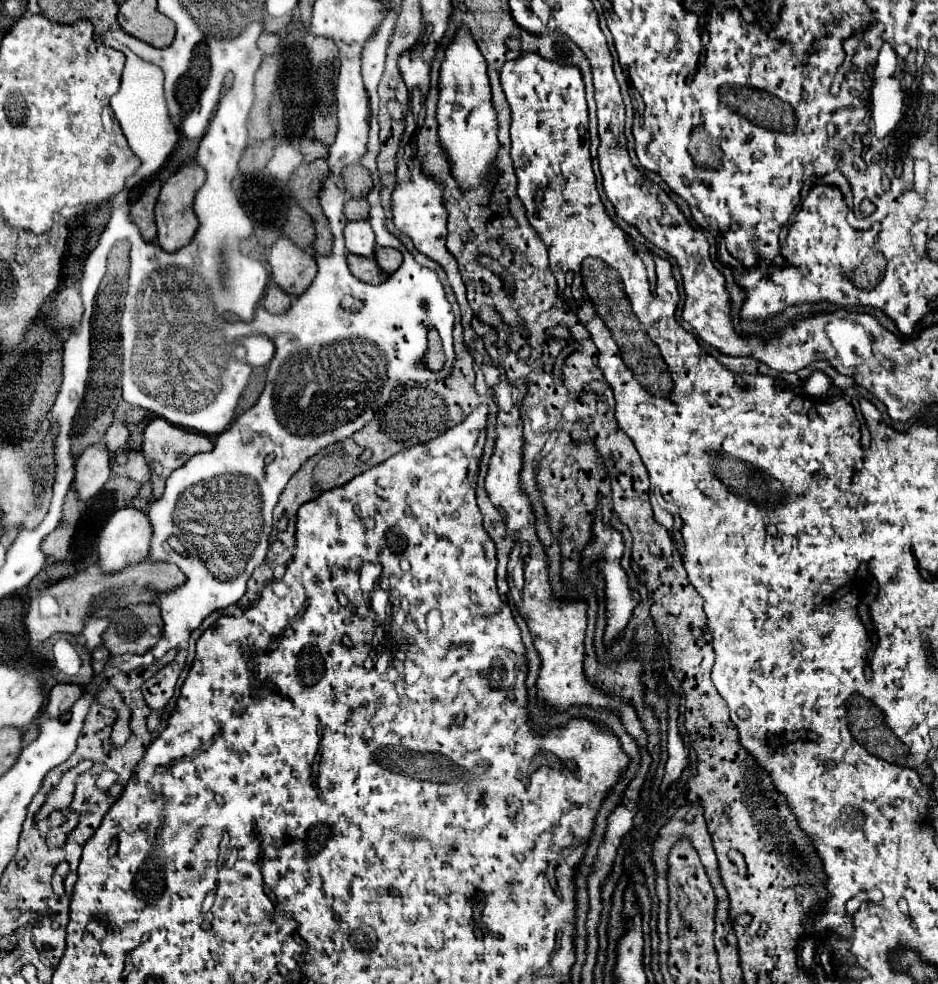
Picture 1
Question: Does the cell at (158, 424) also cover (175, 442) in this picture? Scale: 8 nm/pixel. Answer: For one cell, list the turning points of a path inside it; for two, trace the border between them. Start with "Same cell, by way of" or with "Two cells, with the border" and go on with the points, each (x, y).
Same cell, by way of (167, 433)

